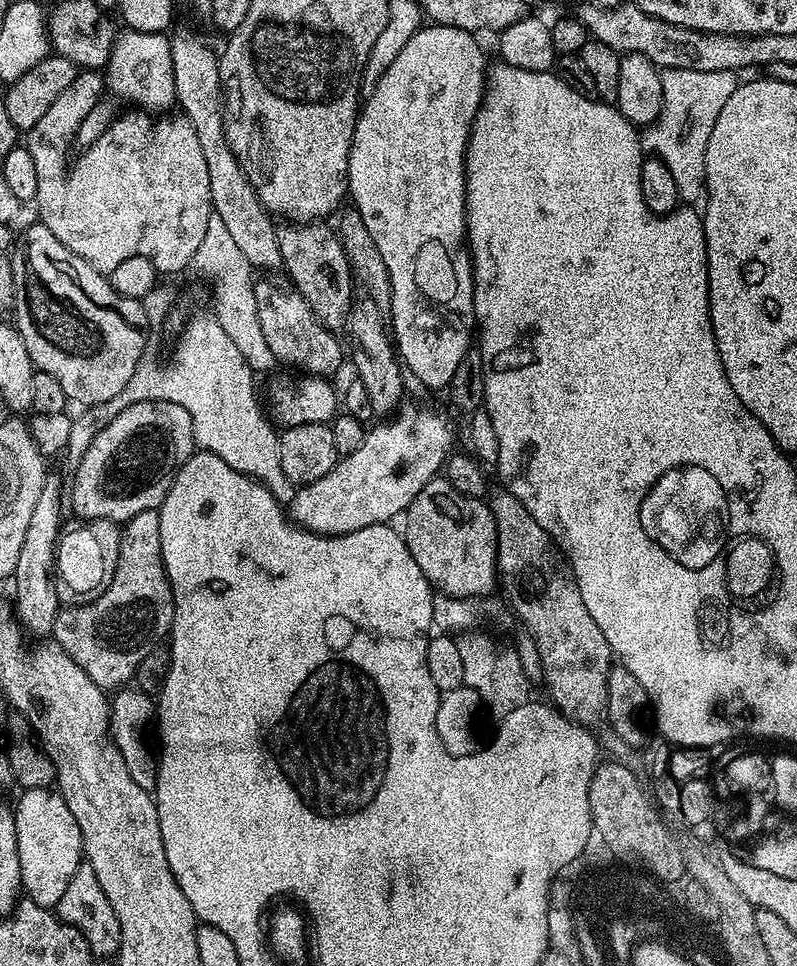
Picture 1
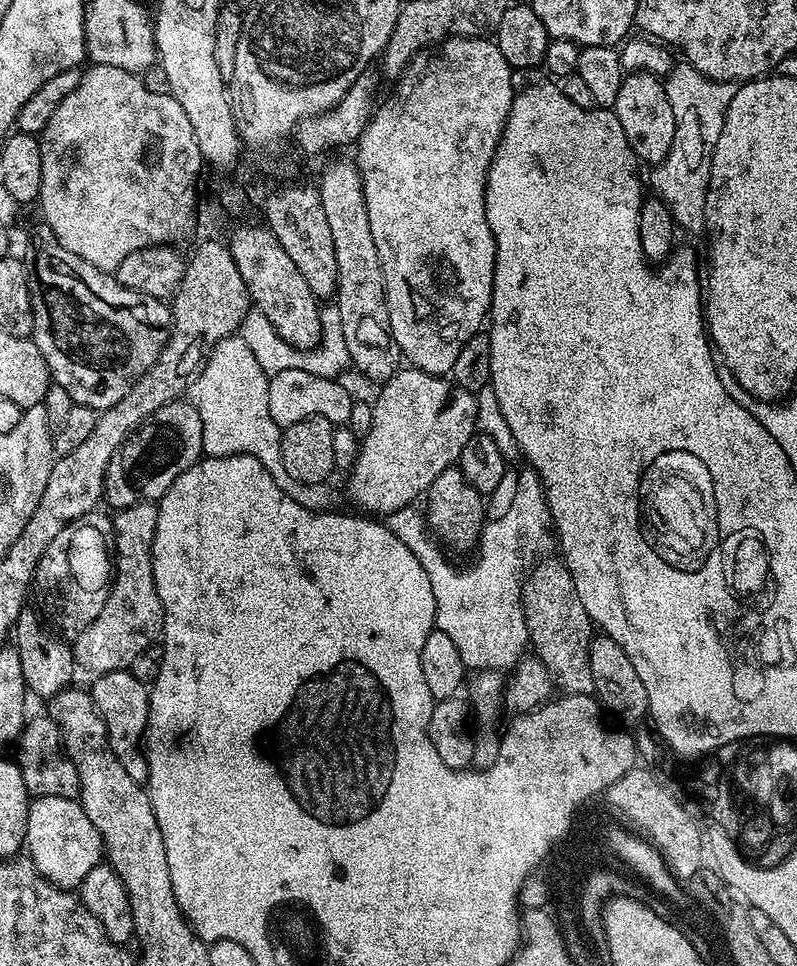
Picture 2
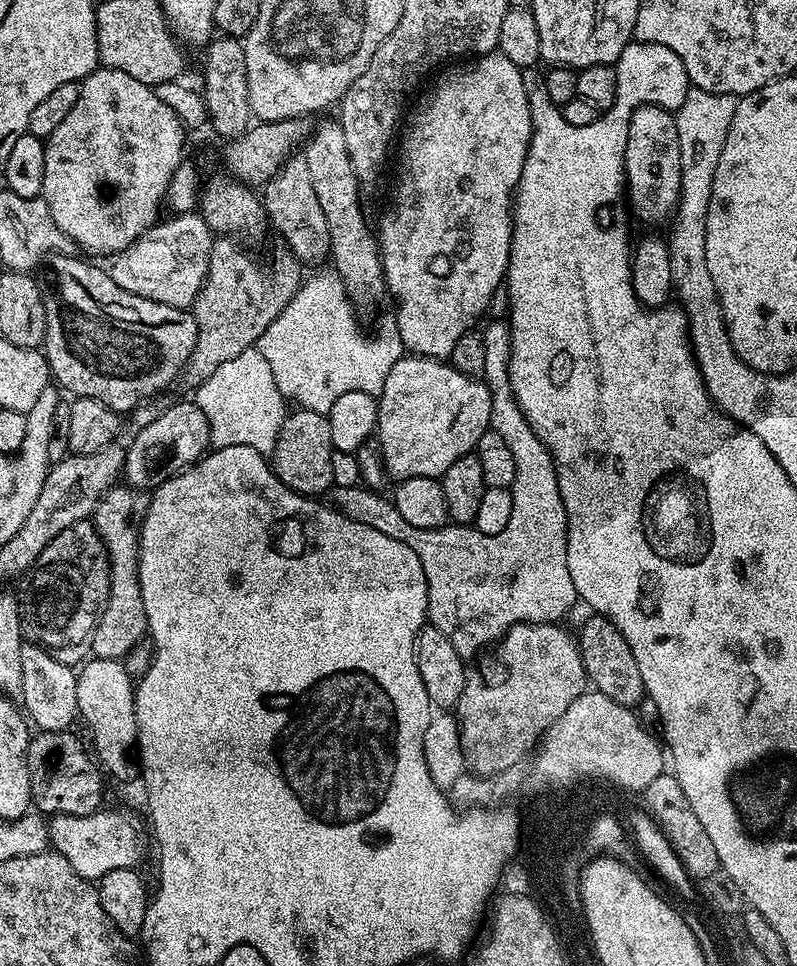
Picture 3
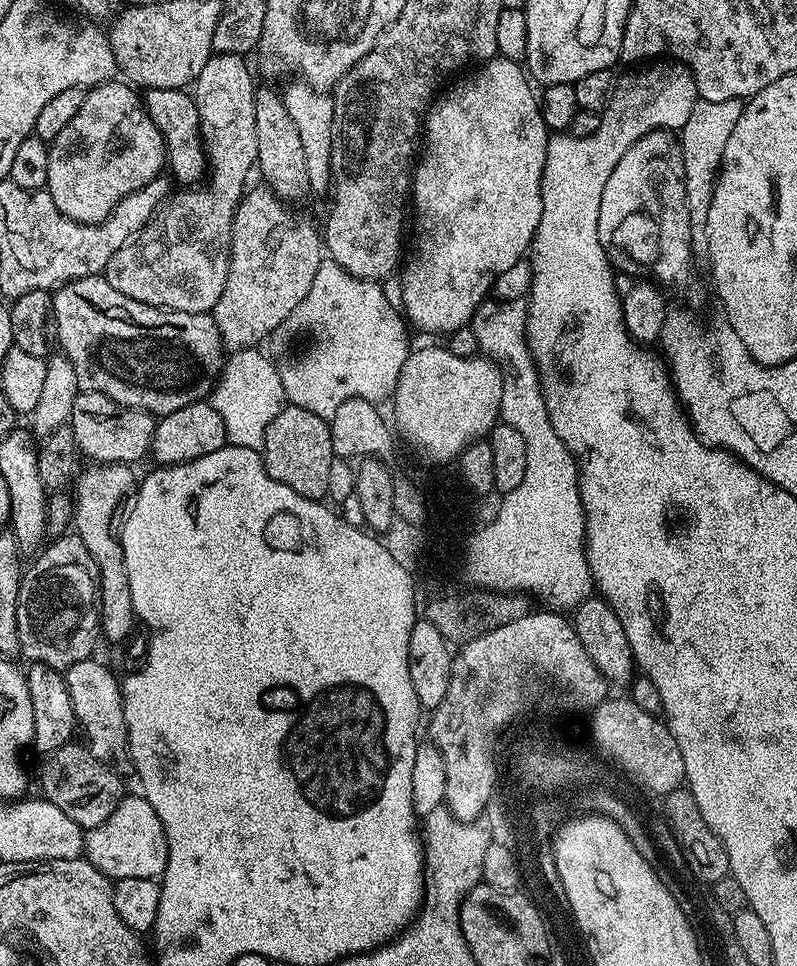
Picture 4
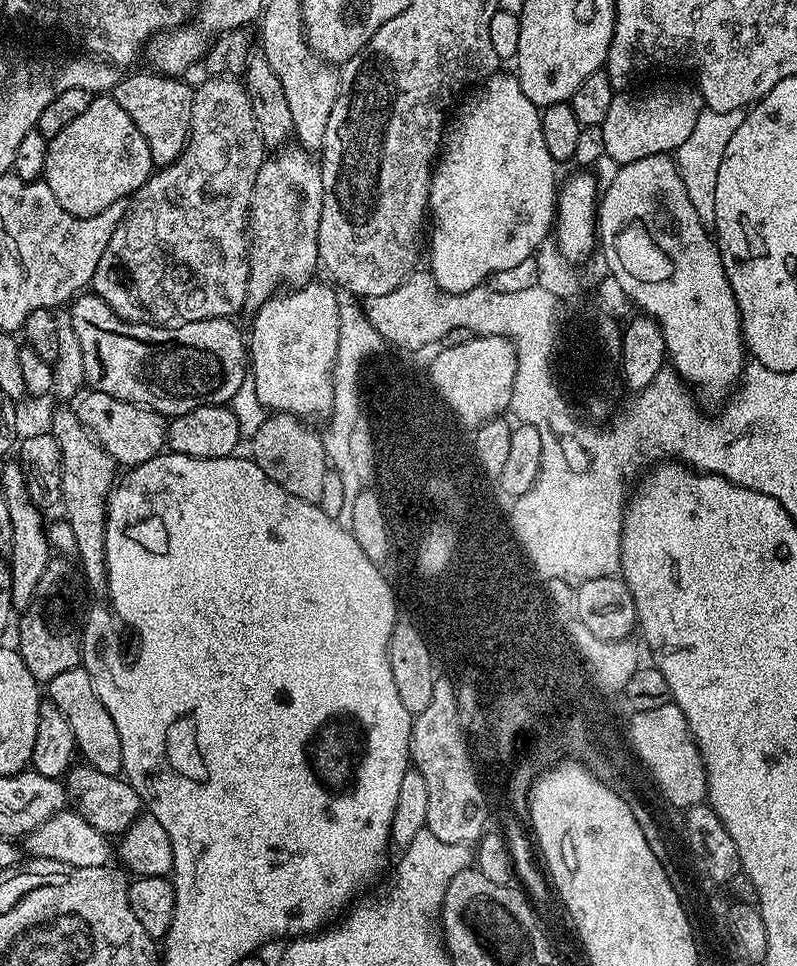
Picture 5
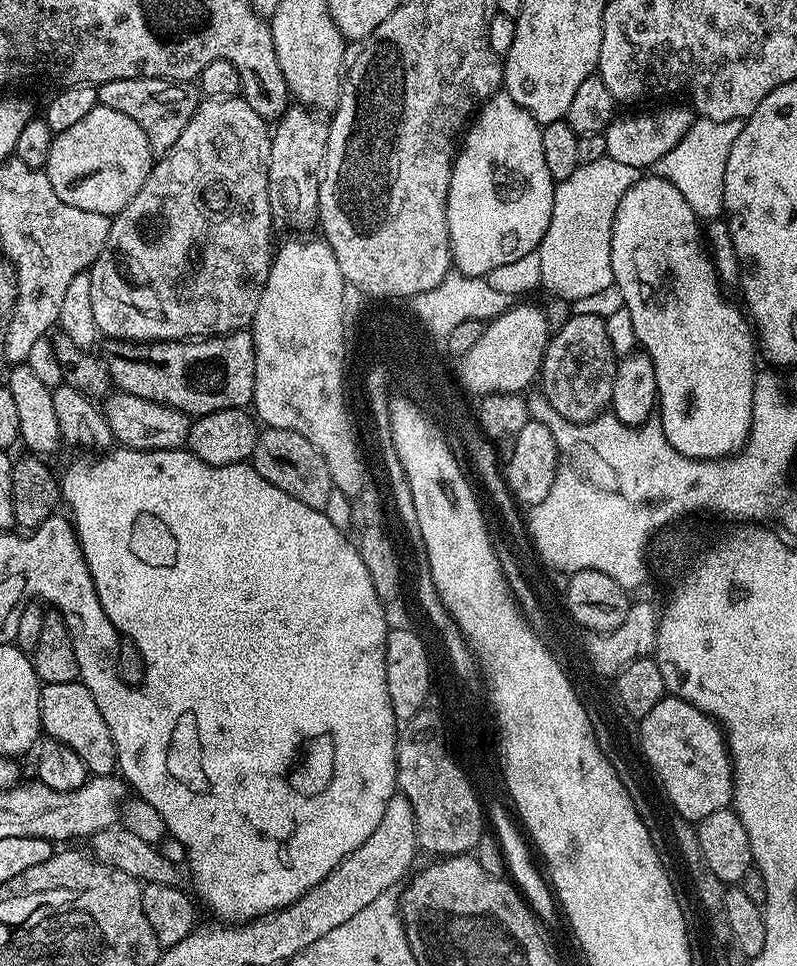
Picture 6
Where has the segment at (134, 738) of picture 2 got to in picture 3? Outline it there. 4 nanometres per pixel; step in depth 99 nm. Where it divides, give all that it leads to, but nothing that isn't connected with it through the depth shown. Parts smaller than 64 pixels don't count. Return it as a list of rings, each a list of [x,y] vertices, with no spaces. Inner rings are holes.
[[[88,658],[79,665],[78,716],[92,735],[91,747],[99,767],[116,780],[132,780],[138,776],[138,760],[134,755],[136,743],[136,690],[134,676],[123,668],[120,660]]]

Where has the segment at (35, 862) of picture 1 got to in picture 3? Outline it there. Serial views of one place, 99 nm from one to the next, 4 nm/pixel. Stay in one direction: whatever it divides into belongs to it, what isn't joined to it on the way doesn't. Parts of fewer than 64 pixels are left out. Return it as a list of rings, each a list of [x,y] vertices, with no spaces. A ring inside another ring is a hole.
[[[107,810],[82,815],[53,815],[49,819],[49,841],[53,849],[66,857],[75,872],[96,882],[114,869],[139,865],[146,850],[146,828],[132,814],[124,810]]]

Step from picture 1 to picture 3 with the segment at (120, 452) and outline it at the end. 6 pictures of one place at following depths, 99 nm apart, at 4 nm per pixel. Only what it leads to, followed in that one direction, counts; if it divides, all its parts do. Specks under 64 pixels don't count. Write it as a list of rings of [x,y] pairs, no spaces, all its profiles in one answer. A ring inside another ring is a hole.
[[[194,402],[169,403],[161,416],[154,418],[154,422],[139,429],[135,435],[124,454],[122,476],[131,487],[141,490],[155,490],[162,482],[184,471],[189,464],[195,464],[210,448],[210,426],[206,414],[202,414]]]

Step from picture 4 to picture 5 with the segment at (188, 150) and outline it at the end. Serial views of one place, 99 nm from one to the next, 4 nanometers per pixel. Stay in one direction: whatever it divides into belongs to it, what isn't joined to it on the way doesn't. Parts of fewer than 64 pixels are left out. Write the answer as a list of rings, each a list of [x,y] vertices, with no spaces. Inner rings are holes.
[[[147,71],[136,72],[133,76],[121,75],[110,95],[118,102],[118,106],[122,106],[122,110],[126,110],[126,114],[130,114],[130,122],[138,126],[138,134],[142,134],[142,138],[146,138],[146,146],[150,146],[153,165],[162,169],[173,164],[188,144],[192,129],[194,88],[187,84],[187,79]]]

